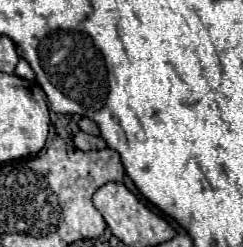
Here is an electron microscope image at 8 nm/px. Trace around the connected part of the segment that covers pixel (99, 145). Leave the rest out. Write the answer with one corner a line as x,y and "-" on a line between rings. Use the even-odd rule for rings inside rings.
82,131
74,137
74,145
76,145
78,149
82,149
82,151
104,149
104,147
108,147
106,141
104,141
102,137
94,137
94,135
88,135
88,133
82,133

